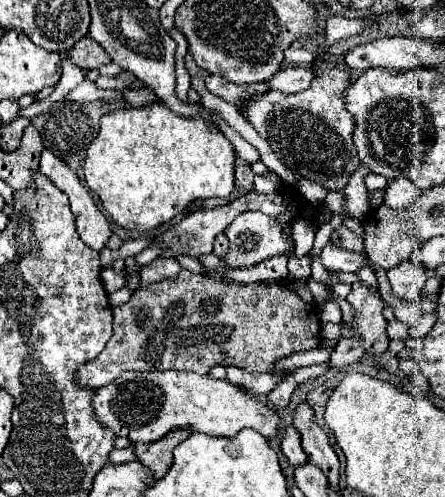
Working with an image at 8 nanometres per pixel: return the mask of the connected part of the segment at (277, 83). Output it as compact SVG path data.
M294 66L294 68L282 68L272 80L270 86L284 92L284 94L294 94L300 90L306 90L310 86L314 78L314 72L302 66Z

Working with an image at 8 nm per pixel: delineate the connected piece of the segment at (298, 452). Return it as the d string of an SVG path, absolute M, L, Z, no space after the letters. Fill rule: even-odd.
M286 426L286 434L282 438L280 448L292 466L300 466L306 462L306 454L304 454L302 444L300 444L300 432L294 426Z

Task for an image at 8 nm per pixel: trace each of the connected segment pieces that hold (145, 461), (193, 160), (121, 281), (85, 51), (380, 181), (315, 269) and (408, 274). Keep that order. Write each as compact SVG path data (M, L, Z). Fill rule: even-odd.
M176 430L168 436L164 436L160 442L152 442L152 444L136 442L134 444L136 460L150 470L154 480L160 480L172 466L172 450L190 434L192 434L190 430Z
M152 104L152 106L146 106L146 108L122 108L122 110L116 110L116 112L110 112L110 114L104 114L102 120L100 120L100 132L96 136L96 140L88 146L86 150L86 160L84 160L84 176L86 176L86 184L88 188L98 194L102 206L106 208L106 212L110 214L110 218L114 220L116 226L122 226L122 228L128 228L128 230L152 230L152 228L158 228L166 222L170 222L176 214L180 214L192 200L198 200L198 198L212 198L212 196L220 196L220 198L228 198L230 192L234 190L234 148L230 144L230 140L214 126L208 126L208 122L204 122L202 118L182 118L182 116L176 116L174 112L170 112L164 104Z
M104 268L100 272L100 278L102 278L102 284L106 288L106 292L114 292L114 290L120 290L128 284L128 268L124 268L122 272L116 272L112 268Z
M90 36L76 42L76 46L68 52L68 58L72 60L74 66L78 66L78 68L82 68L86 72L94 70L94 68L100 68L100 66L110 62L104 48L100 44L96 44L96 42L92 42Z
M368 172L366 178L364 178L364 184L368 188L368 192L374 192L374 190L382 190L386 186L386 180L380 176L380 174L372 174Z
M308 252L308 258L310 258L310 268L312 268L312 278L316 282L322 282L322 280L328 280L328 274L326 274L326 268L322 266L320 258L312 252Z
M404 260L400 266L388 270L388 280L392 286L392 294L396 298L402 298L412 306L420 306L420 292L428 280L428 272L424 266L418 266L412 260Z

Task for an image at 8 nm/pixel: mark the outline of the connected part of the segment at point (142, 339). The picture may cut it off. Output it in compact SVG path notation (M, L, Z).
M180 270L176 278L152 282L146 288L134 290L132 298L112 308L114 334L98 358L80 366L74 374L76 386L90 390L116 380L126 370L186 370L208 374L214 366L236 366L248 372L270 372L274 362L296 352L314 350L320 346L318 308L298 296L296 290L282 286L282 282L254 282L254 284L222 284L212 278Z

